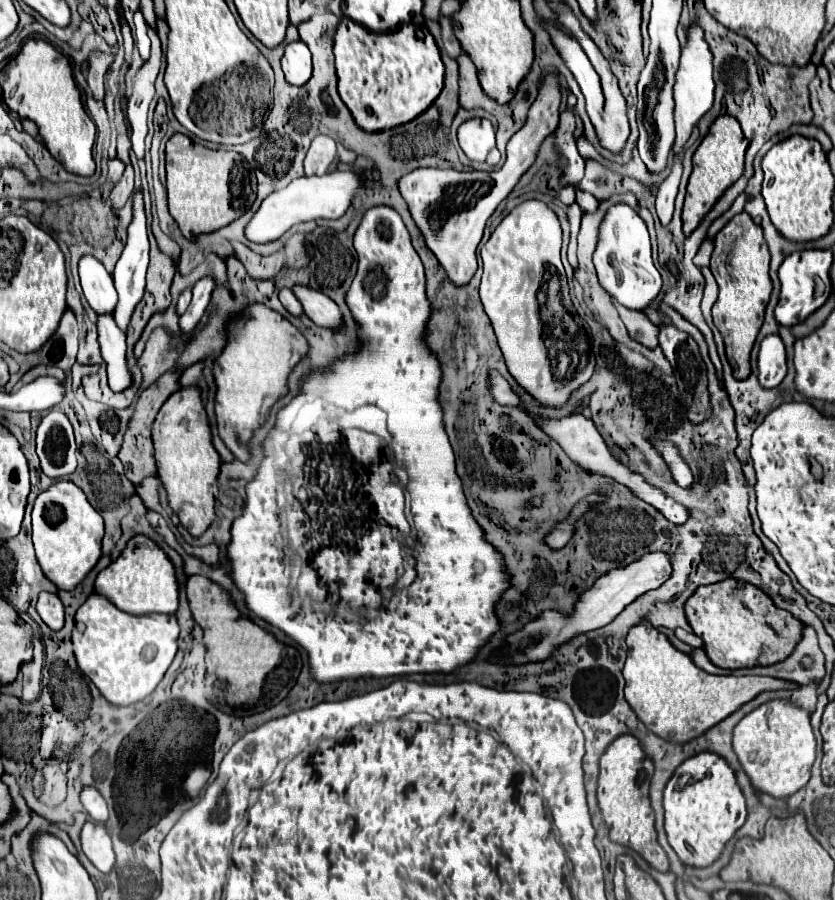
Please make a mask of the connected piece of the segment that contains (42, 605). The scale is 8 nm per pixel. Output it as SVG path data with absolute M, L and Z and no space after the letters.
M40 593L36 607L38 607L38 615L42 617L42 621L50 629L58 631L58 629L64 627L64 605L58 599L58 595L54 595L54 593Z

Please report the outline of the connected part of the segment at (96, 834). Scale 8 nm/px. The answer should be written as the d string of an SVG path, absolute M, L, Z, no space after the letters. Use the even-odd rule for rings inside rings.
M88 821L80 833L80 839L82 839L82 851L94 863L94 867L100 869L102 873L110 873L116 863L116 855L106 827Z

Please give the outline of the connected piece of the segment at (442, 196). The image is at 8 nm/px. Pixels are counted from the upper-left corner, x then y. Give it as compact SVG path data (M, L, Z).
M548 73L540 83L540 93L530 107L524 127L512 135L506 146L506 163L494 171L456 171L456 169L416 169L398 179L398 189L408 203L410 215L424 235L428 249L444 267L454 285L468 285L476 273L476 247L482 239L486 221L496 207L510 195L520 177L534 165L542 141L554 133L560 119L560 79L558 73Z

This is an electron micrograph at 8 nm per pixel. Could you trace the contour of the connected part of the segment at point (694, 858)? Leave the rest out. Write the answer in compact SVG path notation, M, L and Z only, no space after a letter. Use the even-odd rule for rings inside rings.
M704 751L686 759L664 791L668 843L678 857L692 867L712 865L730 837L744 825L746 805L732 767L716 753Z

